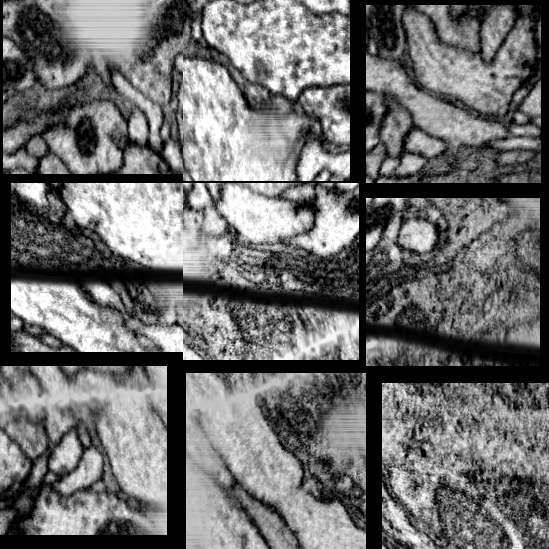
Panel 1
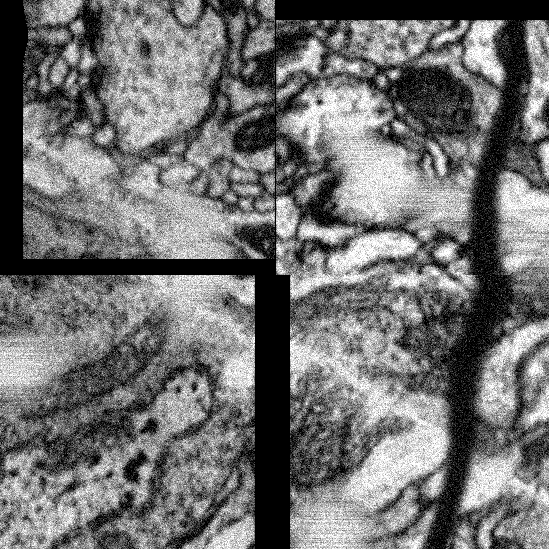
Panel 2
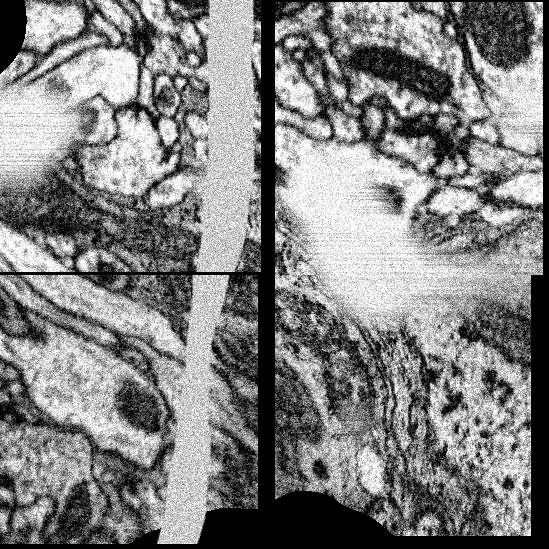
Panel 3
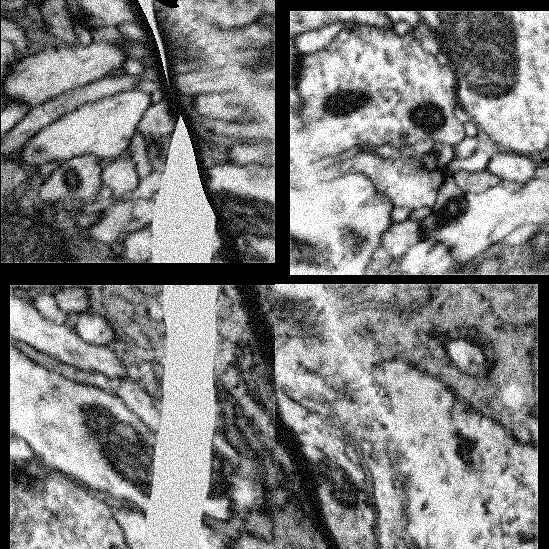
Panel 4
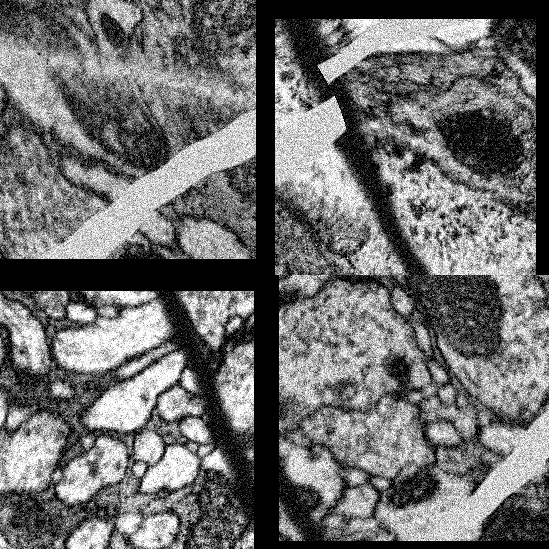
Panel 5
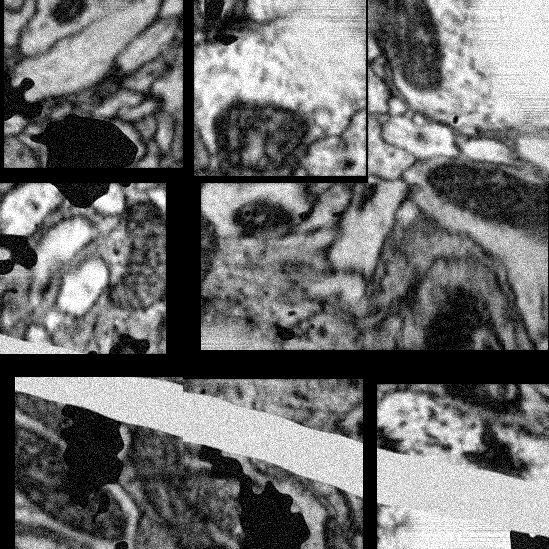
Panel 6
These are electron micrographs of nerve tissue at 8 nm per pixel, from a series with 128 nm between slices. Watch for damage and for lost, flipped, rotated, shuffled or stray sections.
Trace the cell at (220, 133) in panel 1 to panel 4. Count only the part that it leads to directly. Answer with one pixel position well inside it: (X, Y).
(221, 105)

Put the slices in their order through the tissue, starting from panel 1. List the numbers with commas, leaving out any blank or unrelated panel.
1, 2, 3, 4, 5, 6

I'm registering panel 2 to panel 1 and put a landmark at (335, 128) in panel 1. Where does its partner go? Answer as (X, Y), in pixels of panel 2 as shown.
(268, 154)

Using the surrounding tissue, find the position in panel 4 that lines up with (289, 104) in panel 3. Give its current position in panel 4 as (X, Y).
(259, 146)

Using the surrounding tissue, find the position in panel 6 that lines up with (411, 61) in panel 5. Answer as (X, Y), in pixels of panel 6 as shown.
(397, 245)

